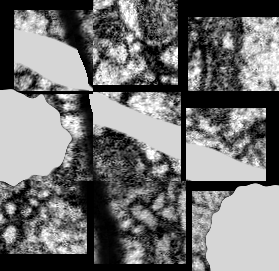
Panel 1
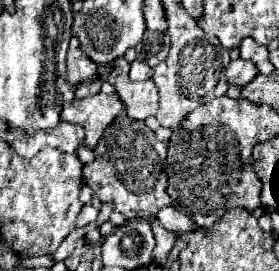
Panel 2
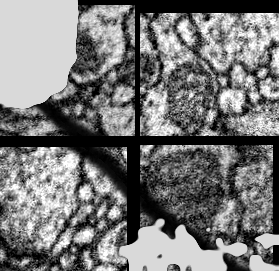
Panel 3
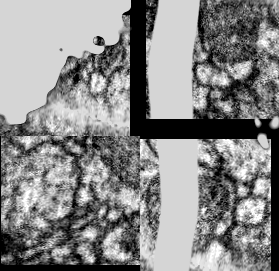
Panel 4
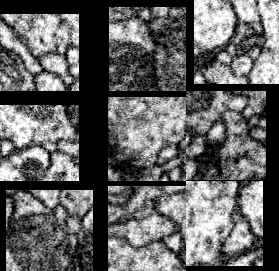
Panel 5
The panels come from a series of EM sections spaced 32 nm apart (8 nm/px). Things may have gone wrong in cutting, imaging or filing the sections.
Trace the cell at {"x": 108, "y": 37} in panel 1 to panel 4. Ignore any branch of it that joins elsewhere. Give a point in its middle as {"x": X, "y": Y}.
{"x": 109, "y": 56}

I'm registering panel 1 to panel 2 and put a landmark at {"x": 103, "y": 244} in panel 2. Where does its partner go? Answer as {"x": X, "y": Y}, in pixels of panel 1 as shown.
{"x": 144, "y": 244}

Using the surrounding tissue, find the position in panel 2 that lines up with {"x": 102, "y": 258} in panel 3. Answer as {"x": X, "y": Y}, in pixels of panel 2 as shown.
{"x": 107, "y": 260}

